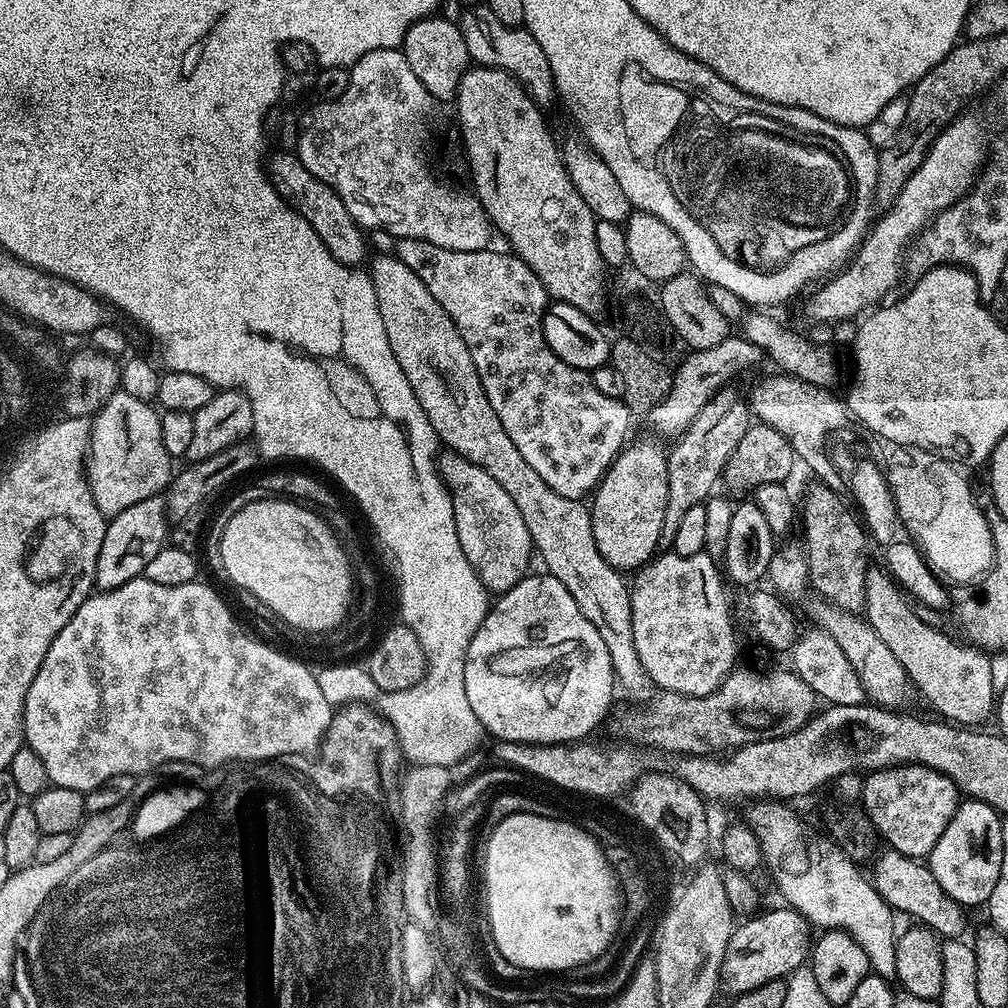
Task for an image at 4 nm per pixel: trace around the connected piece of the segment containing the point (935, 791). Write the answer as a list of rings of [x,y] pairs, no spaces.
[[[898,764],[894,768],[872,770],[863,777],[864,791],[862,807],[868,817],[876,824],[877,833],[882,837],[889,849],[900,852],[904,856],[913,858],[926,858],[934,850],[934,842],[942,838],[942,830],[954,818],[956,807],[962,803],[962,793],[956,783],[946,774],[921,764]]]

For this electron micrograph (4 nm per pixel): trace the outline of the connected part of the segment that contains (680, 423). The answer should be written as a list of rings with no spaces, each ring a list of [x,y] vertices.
[[[730,334],[711,348],[692,350],[687,354],[688,356],[673,371],[672,386],[666,398],[648,413],[651,426],[670,438],[669,440],[678,438],[693,424],[698,412],[714,393],[719,392],[731,381],[729,379],[732,375],[764,360],[761,348],[754,346],[740,334]]]

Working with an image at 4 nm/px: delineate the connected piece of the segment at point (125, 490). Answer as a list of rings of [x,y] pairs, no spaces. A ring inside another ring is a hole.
[[[118,390],[95,413],[91,421],[92,439],[88,441],[86,475],[90,494],[106,518],[146,502],[167,488],[174,475],[174,458],[162,443],[160,412],[146,401],[139,401]]]

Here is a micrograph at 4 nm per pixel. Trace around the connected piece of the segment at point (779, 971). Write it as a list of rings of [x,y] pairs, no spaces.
[[[779,907],[773,912],[761,911],[745,919],[748,920],[745,924],[740,922],[735,925],[720,968],[719,983],[724,992],[726,990],[731,994],[739,994],[754,990],[766,982],[784,980],[809,959],[808,921],[793,908]]]

